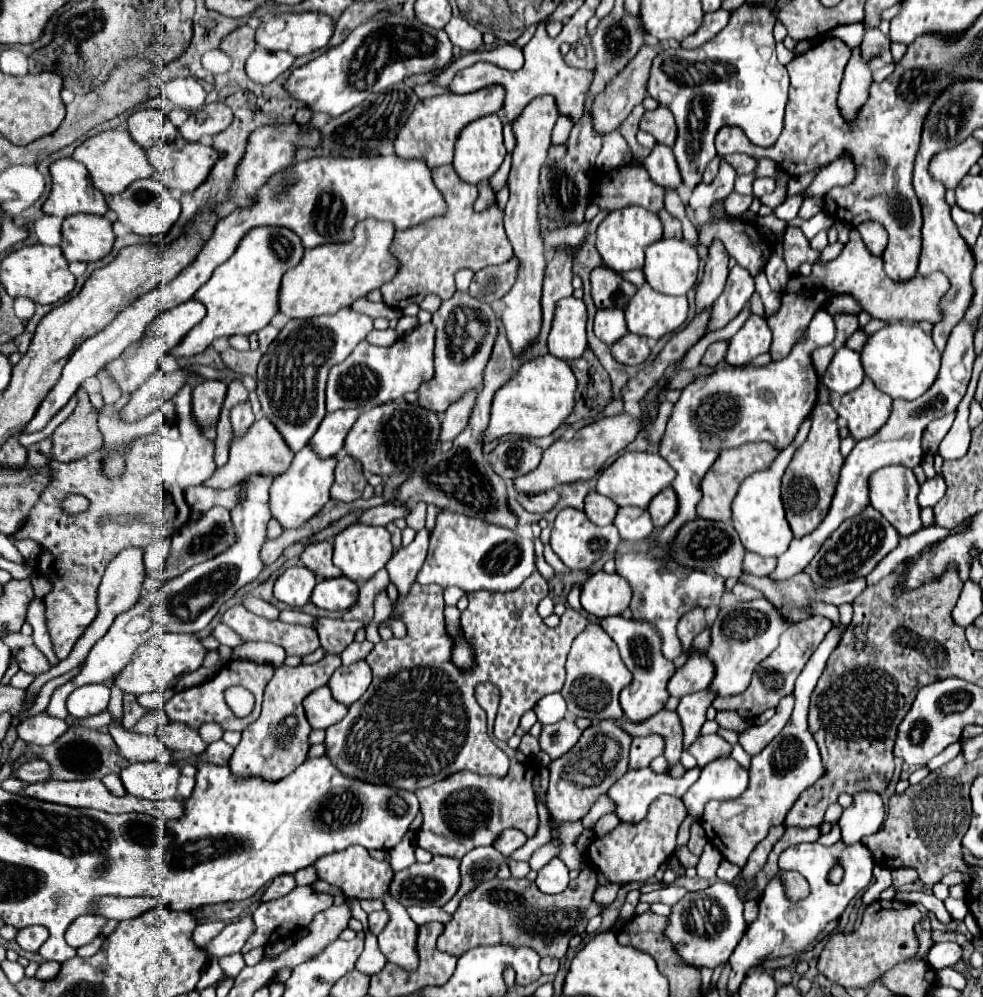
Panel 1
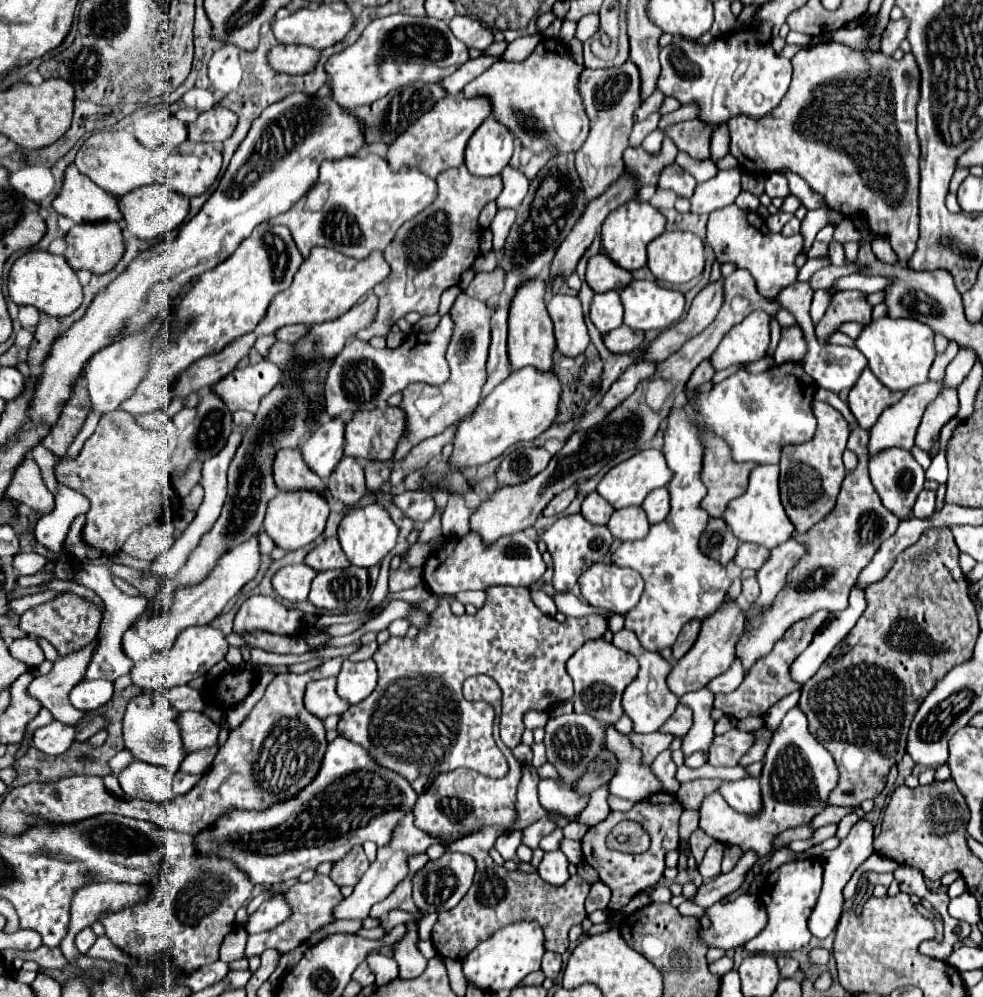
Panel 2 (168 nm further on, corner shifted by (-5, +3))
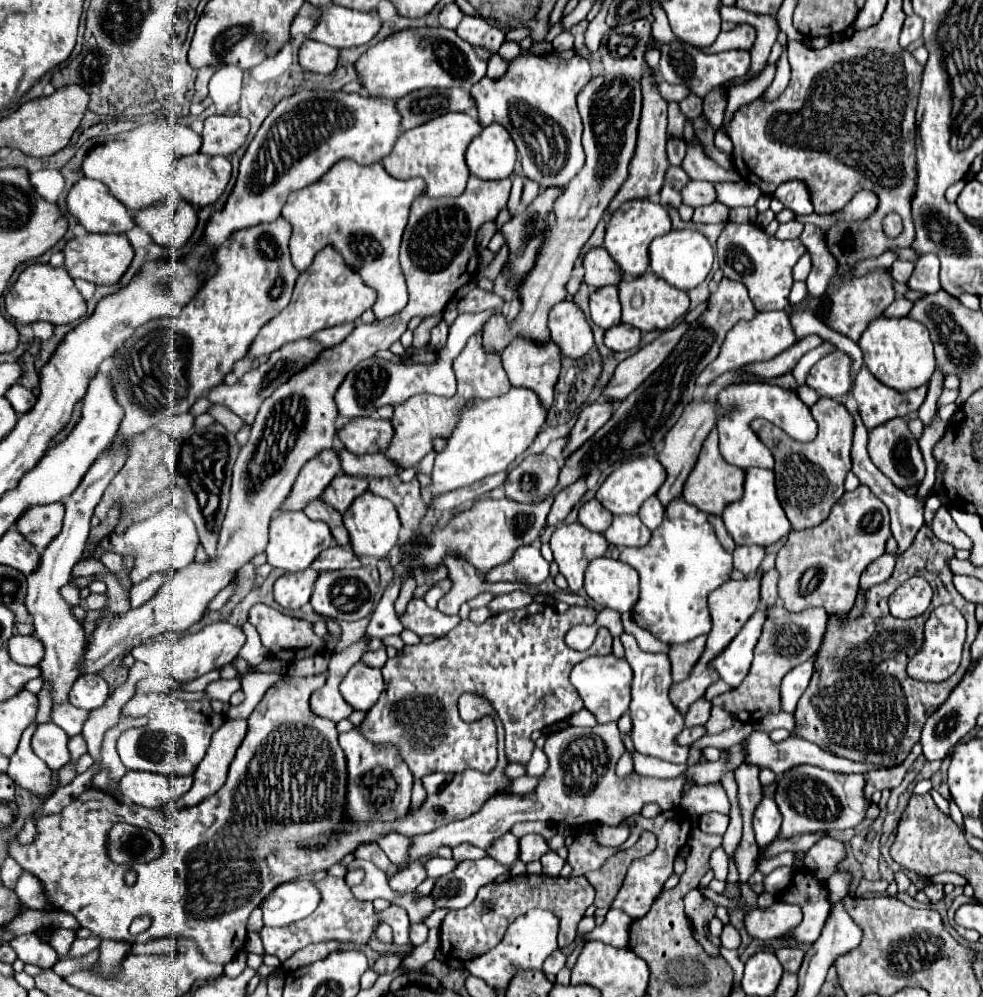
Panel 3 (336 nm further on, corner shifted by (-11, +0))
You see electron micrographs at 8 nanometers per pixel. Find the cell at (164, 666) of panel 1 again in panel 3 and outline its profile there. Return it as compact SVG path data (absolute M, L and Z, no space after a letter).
M229 621L209 623L201 631L193 633L193 635L183 635L173 641L173 653L167 661L167 671L175 681L181 681L181 683L193 681L193 679L209 673L215 667L223 667L223 665L231 663L239 655L243 645L245 645L245 633L241 627L231 625Z

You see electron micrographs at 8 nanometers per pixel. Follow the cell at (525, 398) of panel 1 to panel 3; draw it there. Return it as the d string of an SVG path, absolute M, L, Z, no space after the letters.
M513 387L509 393L493 399L473 399L469 401L459 415L453 433L447 437L447 445L437 453L431 473L431 485L421 489L421 499L425 507L431 507L431 501L443 493L473 485L487 475L505 471L509 463L521 455L531 443L541 425L545 425L545 409L533 391Z

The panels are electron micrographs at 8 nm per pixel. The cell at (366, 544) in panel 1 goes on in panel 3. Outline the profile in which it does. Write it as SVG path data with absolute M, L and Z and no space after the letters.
M365 491L357 499L353 499L351 507L343 513L343 523L351 535L351 549L357 557L365 559L385 559L397 545L401 521L397 515L397 509L393 503L389 503L383 497L373 495L371 491Z

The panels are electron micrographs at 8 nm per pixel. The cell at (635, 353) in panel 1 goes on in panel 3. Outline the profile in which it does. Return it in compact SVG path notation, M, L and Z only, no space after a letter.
M625 323L613 325L611 329L605 331L605 345L611 351L631 351L635 347L639 347L641 341L641 331L637 331L635 327L629 327Z

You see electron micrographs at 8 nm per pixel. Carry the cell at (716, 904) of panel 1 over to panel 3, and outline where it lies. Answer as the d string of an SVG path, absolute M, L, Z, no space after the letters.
M775 901L769 909L753 909L745 915L745 927L755 939L773 939L789 935L803 919L801 907L795 903Z

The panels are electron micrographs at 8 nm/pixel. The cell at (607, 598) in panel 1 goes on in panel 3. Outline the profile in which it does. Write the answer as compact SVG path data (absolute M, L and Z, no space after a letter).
M611 557L593 559L585 571L585 591L599 607L631 611L639 591L637 571Z

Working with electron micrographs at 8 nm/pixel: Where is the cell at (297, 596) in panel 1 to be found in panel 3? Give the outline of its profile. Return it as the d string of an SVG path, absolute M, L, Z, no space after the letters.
M313 569L281 575L273 587L275 601L285 609L301 609L309 601L317 575L319 573Z

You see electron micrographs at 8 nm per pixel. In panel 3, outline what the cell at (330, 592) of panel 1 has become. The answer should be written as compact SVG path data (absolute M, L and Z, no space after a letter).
M363 565L359 569L319 573L315 587L313 587L313 595L311 595L311 605L315 613L323 617L329 617L335 621L357 621L373 613L377 583L379 583L379 573L377 573L377 567L373 565Z

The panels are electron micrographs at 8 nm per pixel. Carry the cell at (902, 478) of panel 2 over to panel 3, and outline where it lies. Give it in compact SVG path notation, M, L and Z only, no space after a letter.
M901 417L889 419L889 423L883 423L881 427L875 427L873 431L869 431L867 451L871 455L871 461L881 469L881 473L887 475L893 481L893 485L897 485L899 489L913 487L915 483L923 481L923 477L925 477L923 455L917 445L917 439L913 437L913 433L907 427L907 419L901 419Z

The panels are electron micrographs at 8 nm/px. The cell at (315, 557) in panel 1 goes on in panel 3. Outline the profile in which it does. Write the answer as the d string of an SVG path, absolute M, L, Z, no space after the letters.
M329 547L325 549L313 563L311 563L311 569L315 571L333 571L333 569L357 569L361 567L361 561L359 557L347 549L347 547Z

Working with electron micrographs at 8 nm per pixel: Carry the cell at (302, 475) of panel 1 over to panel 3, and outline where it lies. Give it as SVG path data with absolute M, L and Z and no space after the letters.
M301 511L289 513L289 515L275 515L269 525L269 543L265 549L267 563L287 573L305 571L319 557L319 553L331 545L331 541L333 537L331 537L329 527L325 527L325 523L321 521L307 519L307 515Z

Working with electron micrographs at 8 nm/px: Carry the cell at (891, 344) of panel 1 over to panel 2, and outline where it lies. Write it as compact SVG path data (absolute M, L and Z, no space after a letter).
M889 316L881 320L873 320L855 340L855 346L867 356L869 368L877 376L877 380L889 390L905 392L917 384L929 382L929 368L935 360L933 330L919 320L911 320L911 318L893 320Z

